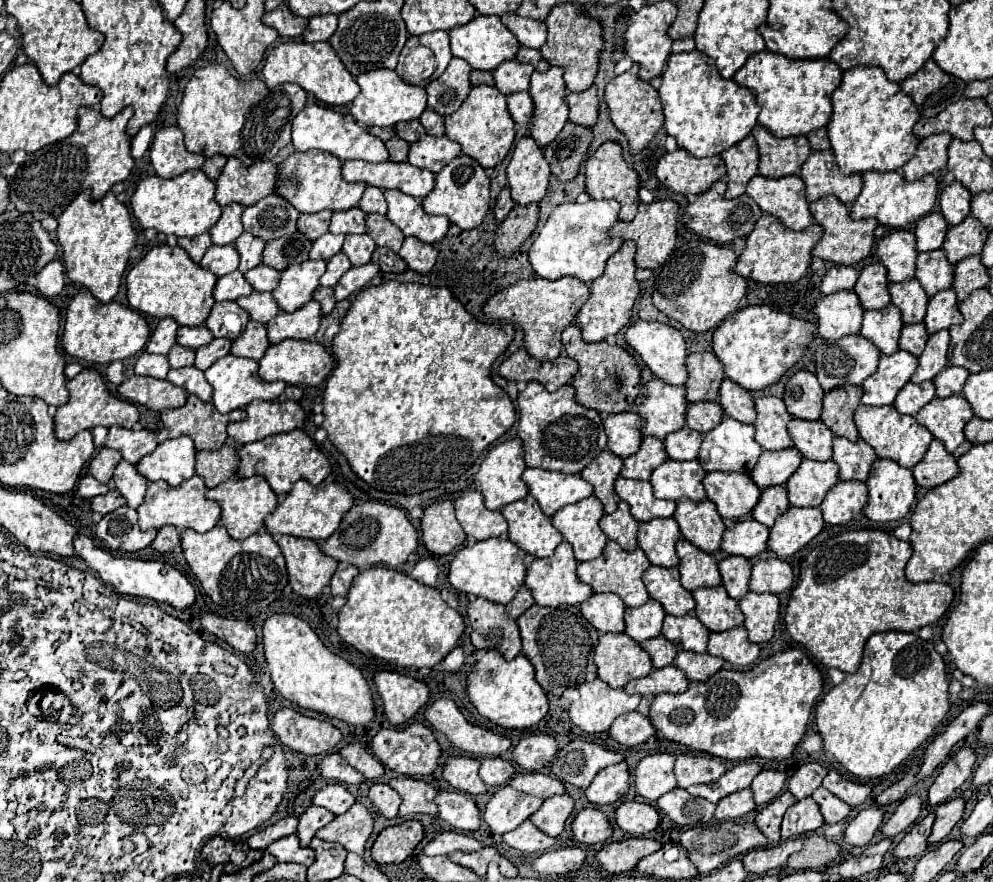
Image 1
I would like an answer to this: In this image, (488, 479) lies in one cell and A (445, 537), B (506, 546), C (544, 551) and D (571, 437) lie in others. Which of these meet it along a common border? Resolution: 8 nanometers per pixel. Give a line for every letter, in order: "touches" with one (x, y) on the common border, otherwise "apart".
A: apart
B: apart
C: touches (512, 501)
D: touches (522, 449)

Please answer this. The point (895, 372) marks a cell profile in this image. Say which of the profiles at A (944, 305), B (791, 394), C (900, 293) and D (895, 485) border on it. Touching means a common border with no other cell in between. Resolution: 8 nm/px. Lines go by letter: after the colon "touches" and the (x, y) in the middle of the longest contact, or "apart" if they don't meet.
A: apart
B: apart
C: apart
D: apart

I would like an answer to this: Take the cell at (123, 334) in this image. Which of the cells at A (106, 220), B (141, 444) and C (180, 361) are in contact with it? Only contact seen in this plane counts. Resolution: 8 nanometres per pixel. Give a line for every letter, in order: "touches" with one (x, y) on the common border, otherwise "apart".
A: touches (95, 297)
B: apart
C: apart

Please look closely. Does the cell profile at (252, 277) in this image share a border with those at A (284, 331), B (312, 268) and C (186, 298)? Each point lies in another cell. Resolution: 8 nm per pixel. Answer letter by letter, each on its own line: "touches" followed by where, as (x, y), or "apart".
A: apart
B: touches (277, 283)
C: apart

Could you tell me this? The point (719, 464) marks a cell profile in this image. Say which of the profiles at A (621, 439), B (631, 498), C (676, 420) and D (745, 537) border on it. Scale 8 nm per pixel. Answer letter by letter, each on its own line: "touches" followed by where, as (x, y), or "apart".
A: apart
B: apart
C: apart
D: apart

